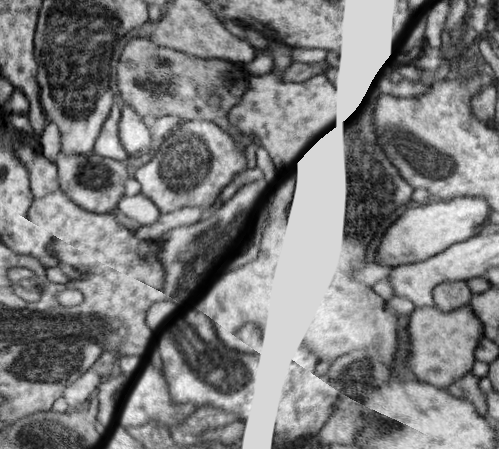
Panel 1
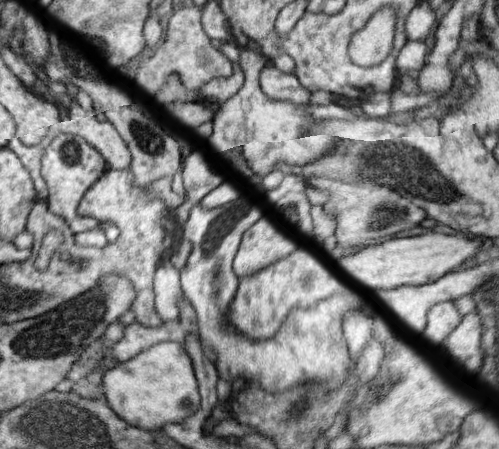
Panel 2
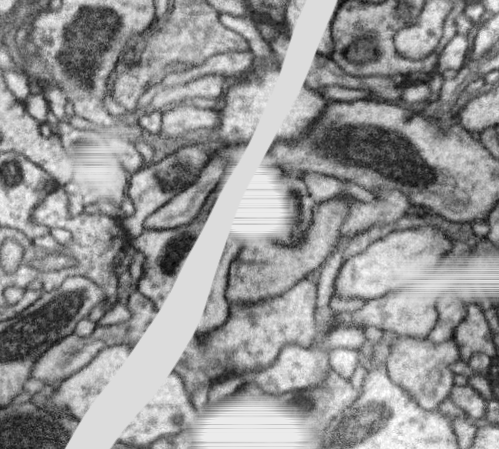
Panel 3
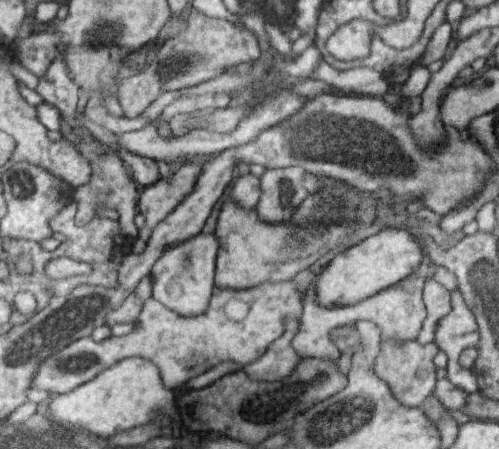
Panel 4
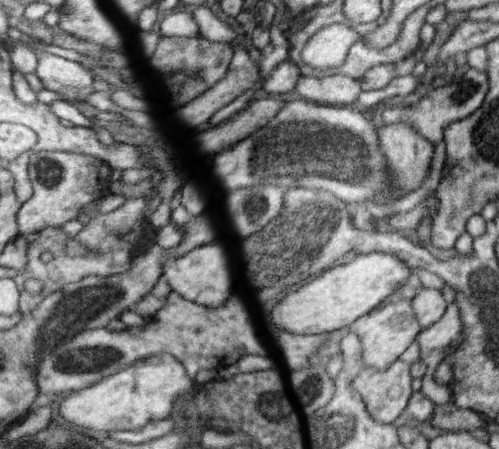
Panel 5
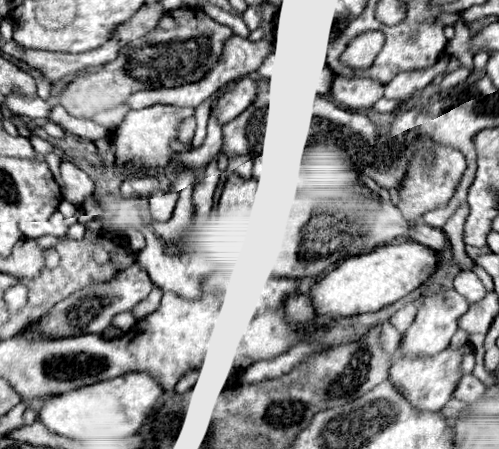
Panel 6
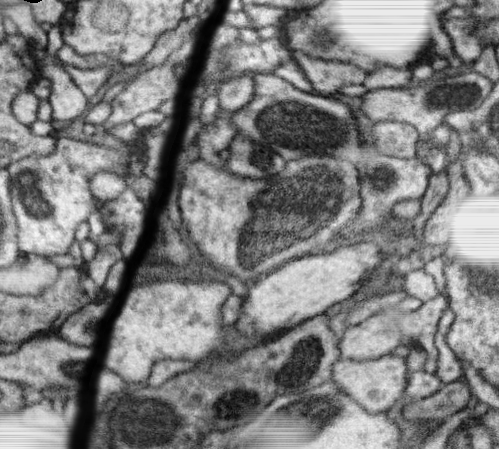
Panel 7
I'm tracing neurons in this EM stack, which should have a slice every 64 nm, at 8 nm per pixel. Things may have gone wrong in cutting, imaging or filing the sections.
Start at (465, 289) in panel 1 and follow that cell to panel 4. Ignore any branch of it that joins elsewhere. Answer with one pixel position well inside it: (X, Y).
(438, 300)

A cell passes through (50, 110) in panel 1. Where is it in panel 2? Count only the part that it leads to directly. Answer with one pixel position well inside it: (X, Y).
(90, 30)

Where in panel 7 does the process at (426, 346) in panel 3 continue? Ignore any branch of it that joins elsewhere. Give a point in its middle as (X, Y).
(377, 383)

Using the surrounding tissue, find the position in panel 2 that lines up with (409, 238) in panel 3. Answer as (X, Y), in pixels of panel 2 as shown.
(412, 245)

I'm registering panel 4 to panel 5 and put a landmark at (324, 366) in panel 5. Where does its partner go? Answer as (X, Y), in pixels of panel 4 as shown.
(337, 348)

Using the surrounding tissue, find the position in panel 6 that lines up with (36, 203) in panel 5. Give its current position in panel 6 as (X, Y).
(0, 215)

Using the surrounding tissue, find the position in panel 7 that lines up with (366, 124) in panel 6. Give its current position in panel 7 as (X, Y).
(353, 107)

